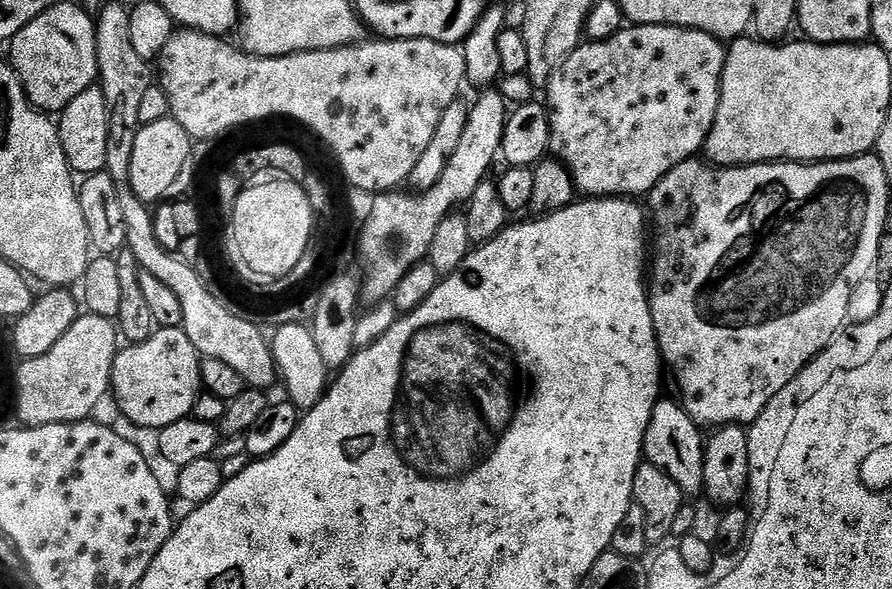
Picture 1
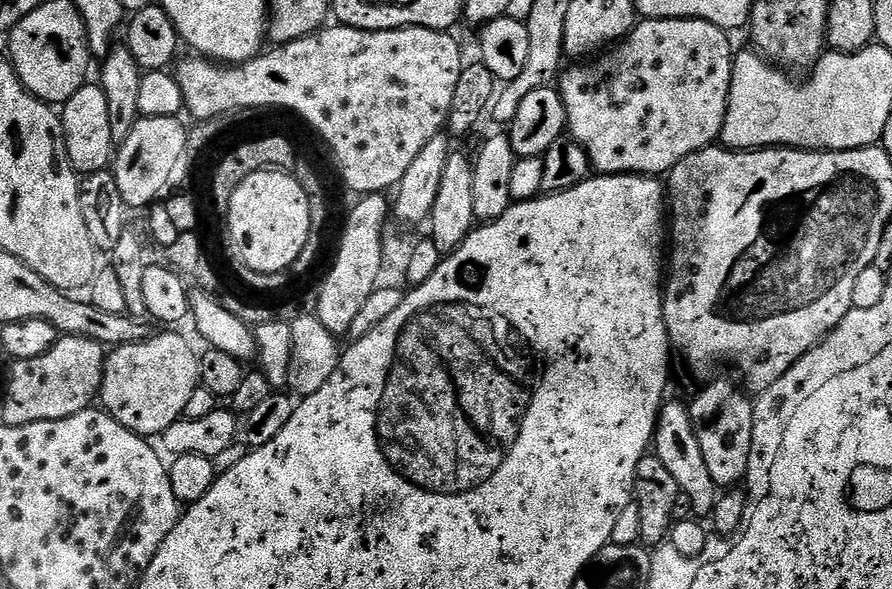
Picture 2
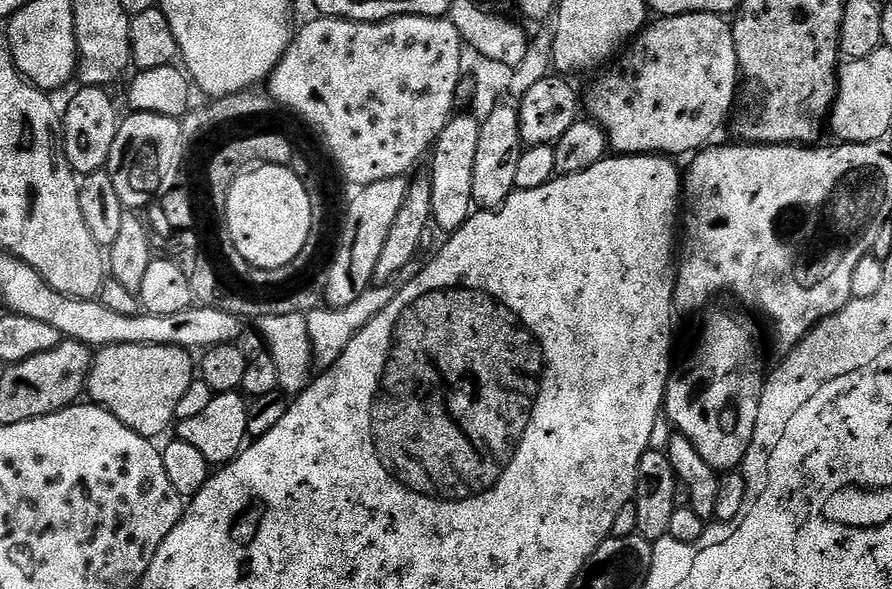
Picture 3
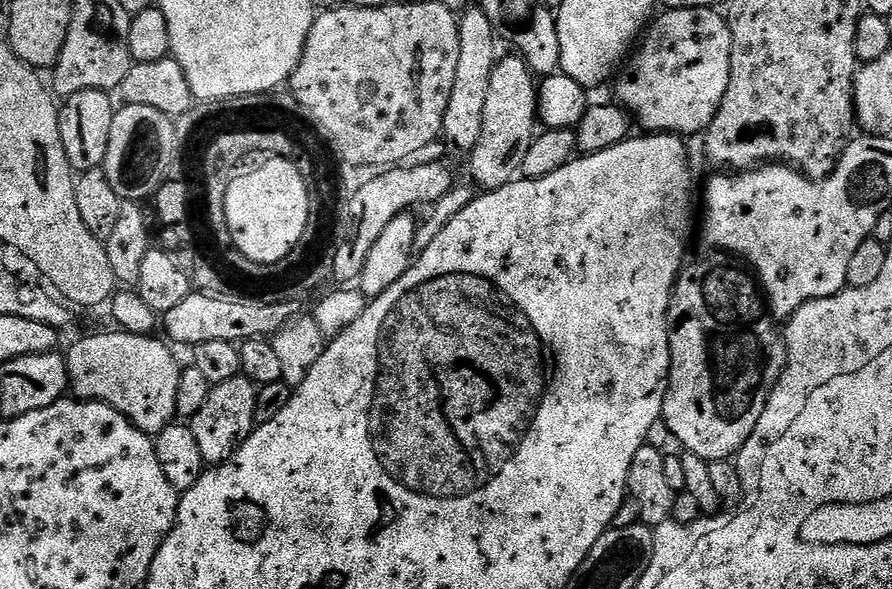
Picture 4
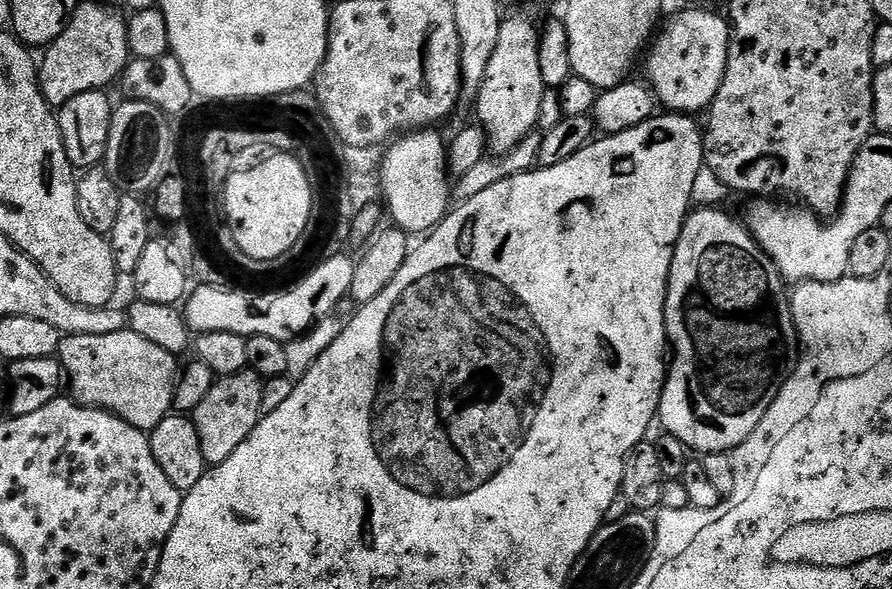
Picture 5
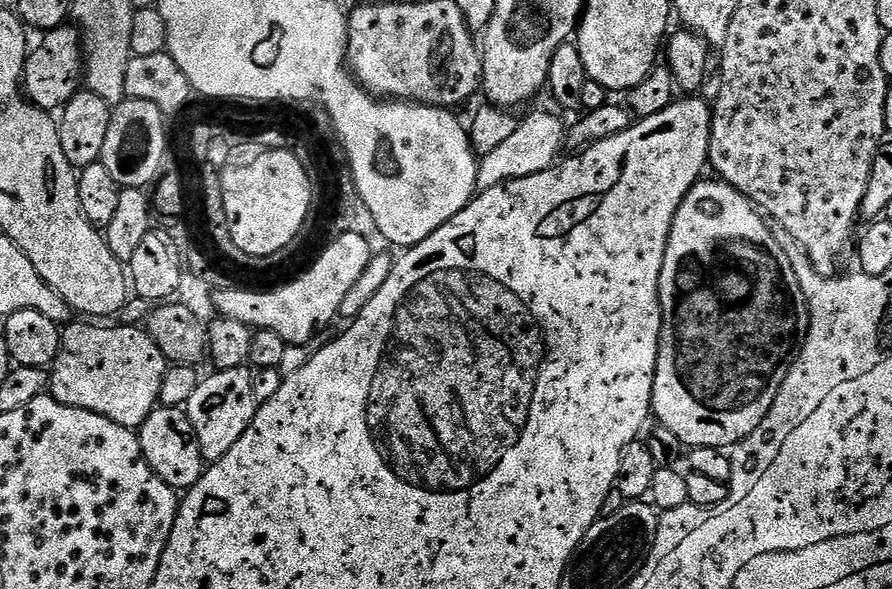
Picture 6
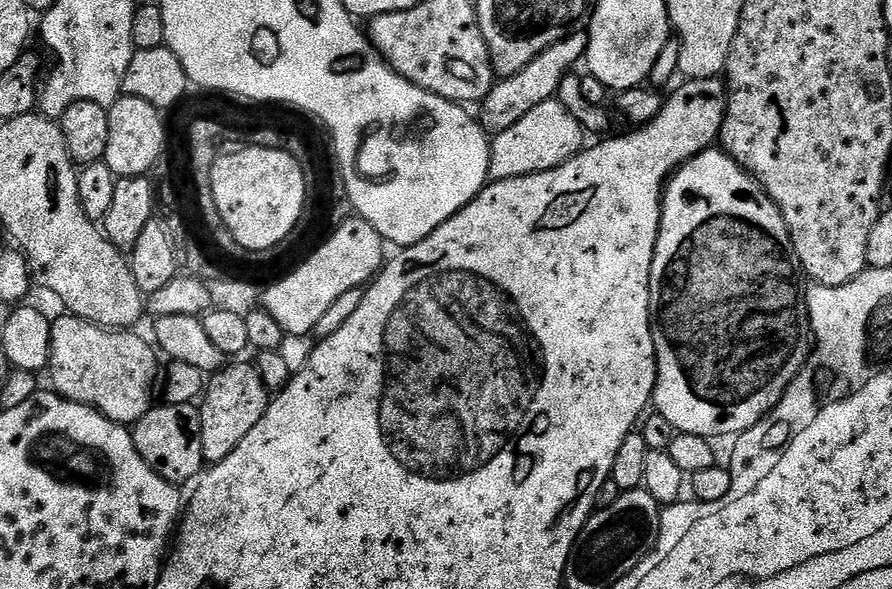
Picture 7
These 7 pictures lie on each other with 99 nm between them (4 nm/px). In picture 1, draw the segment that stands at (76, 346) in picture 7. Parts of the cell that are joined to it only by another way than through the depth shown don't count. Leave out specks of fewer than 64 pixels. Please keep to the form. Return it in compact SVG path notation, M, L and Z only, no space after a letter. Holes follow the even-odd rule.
M183 327L160 328L153 332L152 337L141 344L128 344L116 353L114 370L112 371L111 395L116 395L118 412L130 418L138 426L154 429L170 426L170 422L187 420L192 415L194 402L199 398L202 385L200 382L200 361L202 357L196 347L186 338Z

